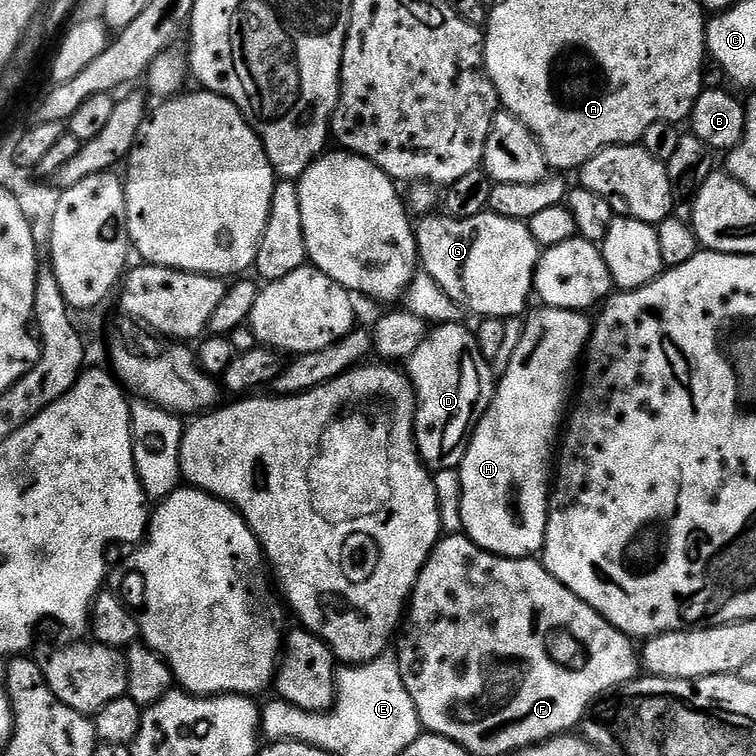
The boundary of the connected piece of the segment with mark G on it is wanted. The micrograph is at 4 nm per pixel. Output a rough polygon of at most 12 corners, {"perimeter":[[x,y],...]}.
{"perimeter":[[490,210],[429,214],[416,255],[476,318],[523,317],[542,251]]}

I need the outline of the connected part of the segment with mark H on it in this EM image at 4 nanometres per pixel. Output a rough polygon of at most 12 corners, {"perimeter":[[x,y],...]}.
{"perimeter":[[541,307],[458,469],[464,532],[544,547],[593,321]]}

